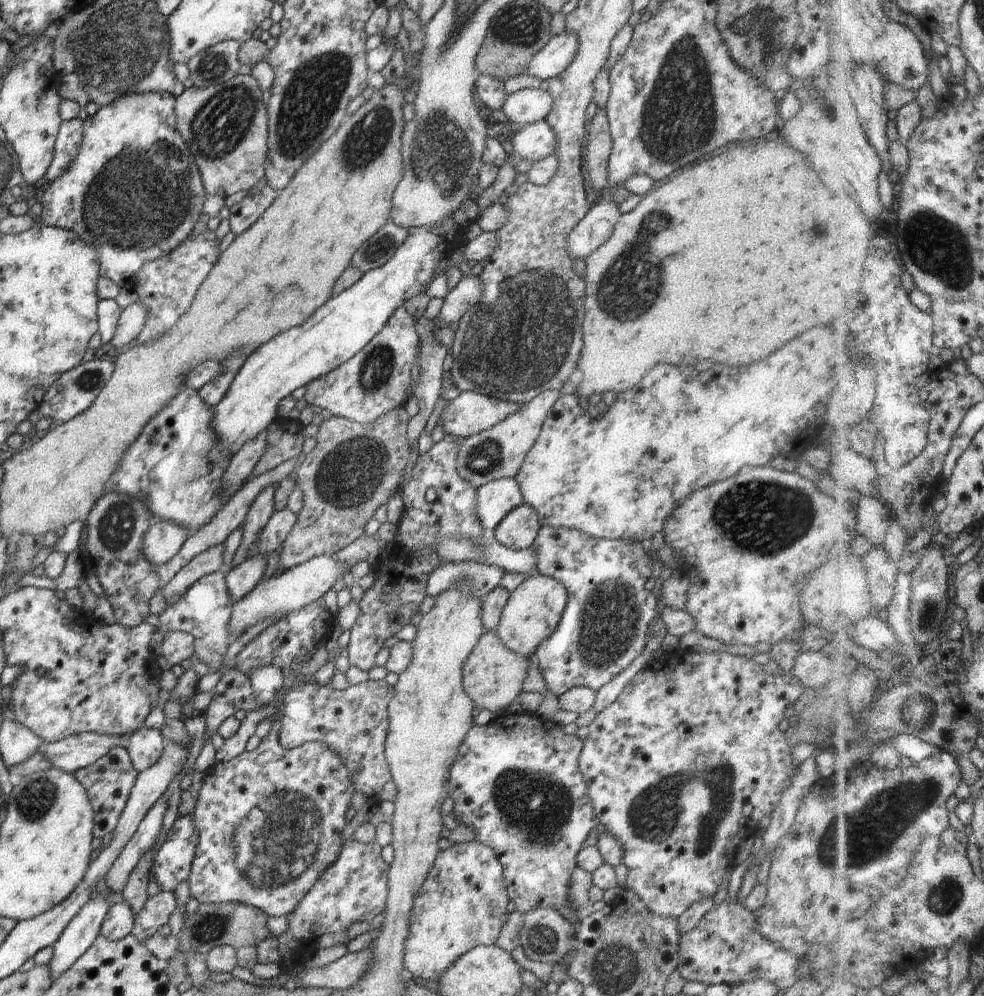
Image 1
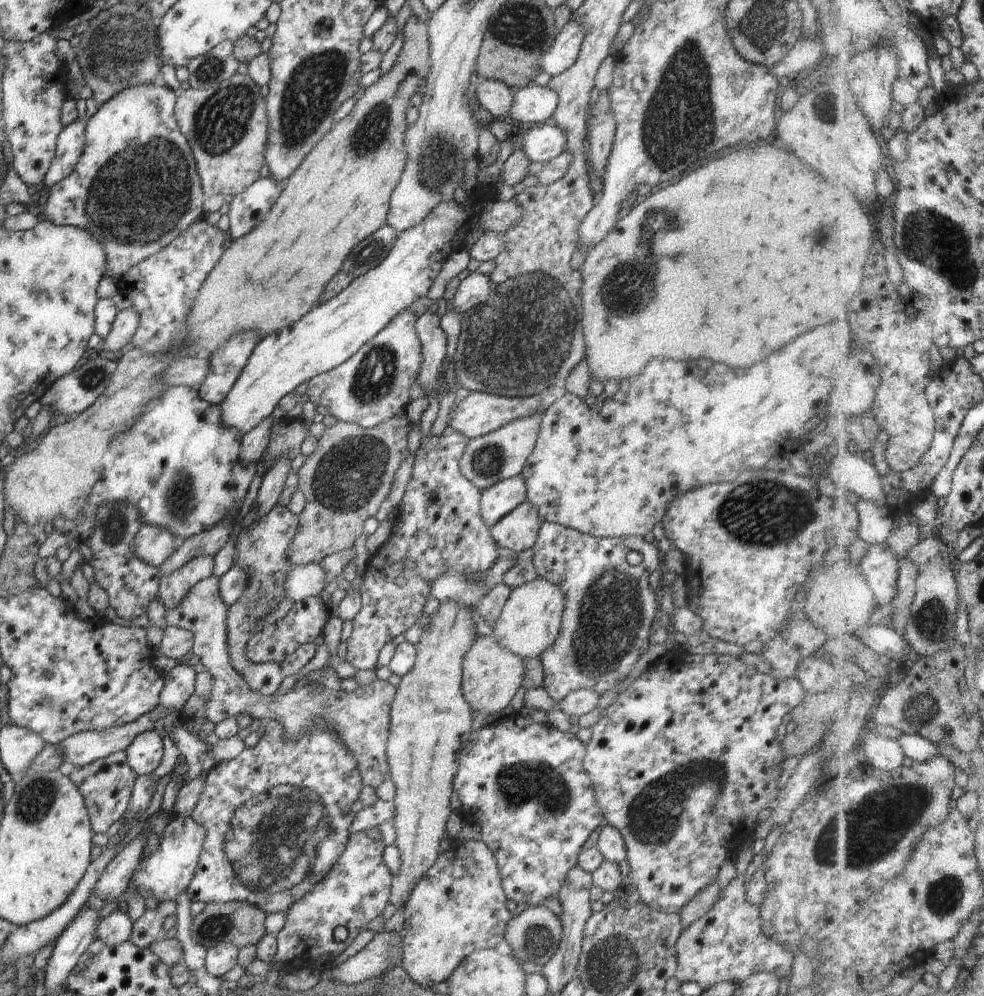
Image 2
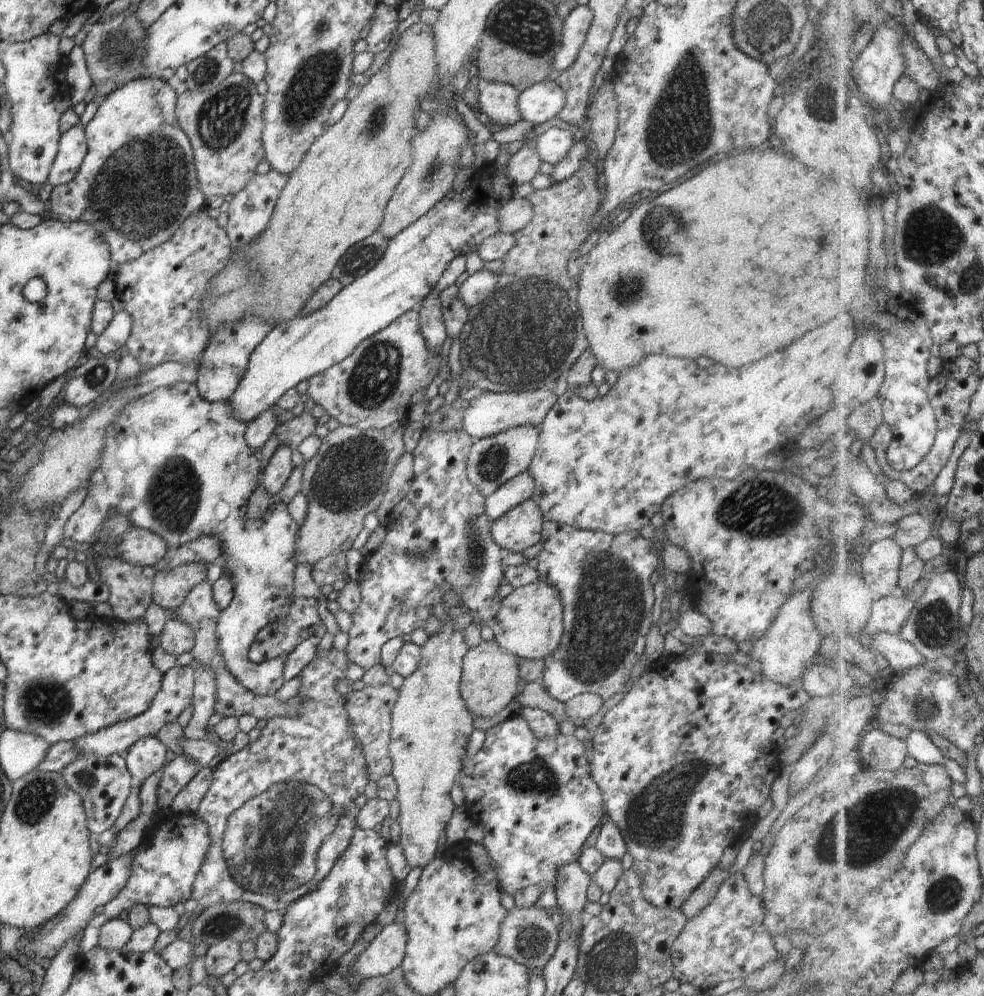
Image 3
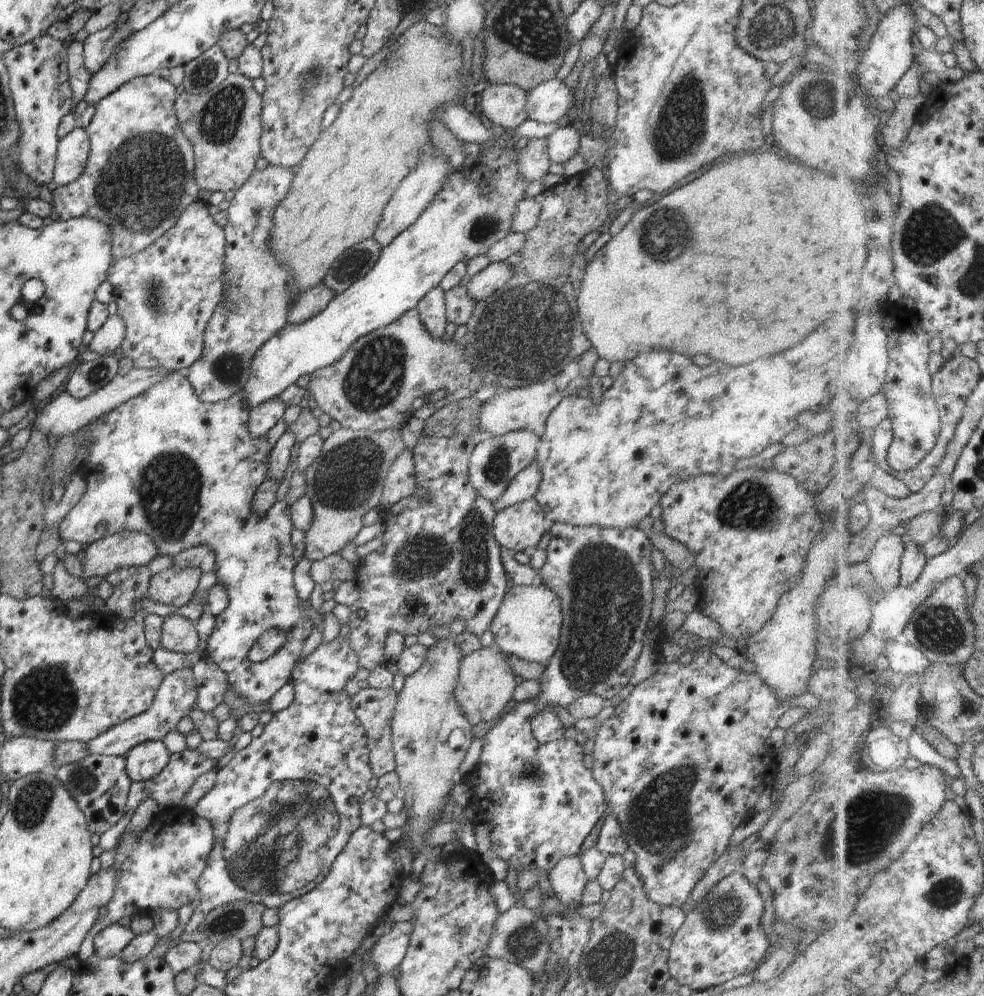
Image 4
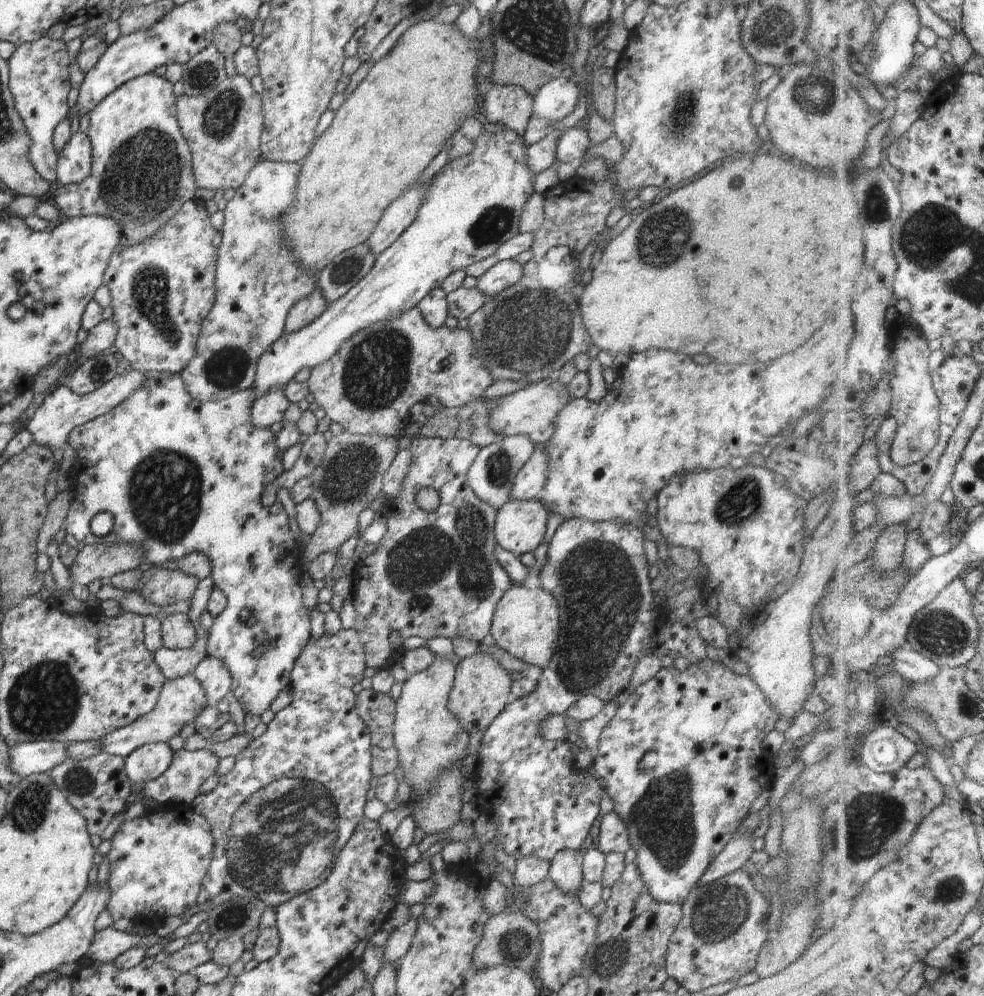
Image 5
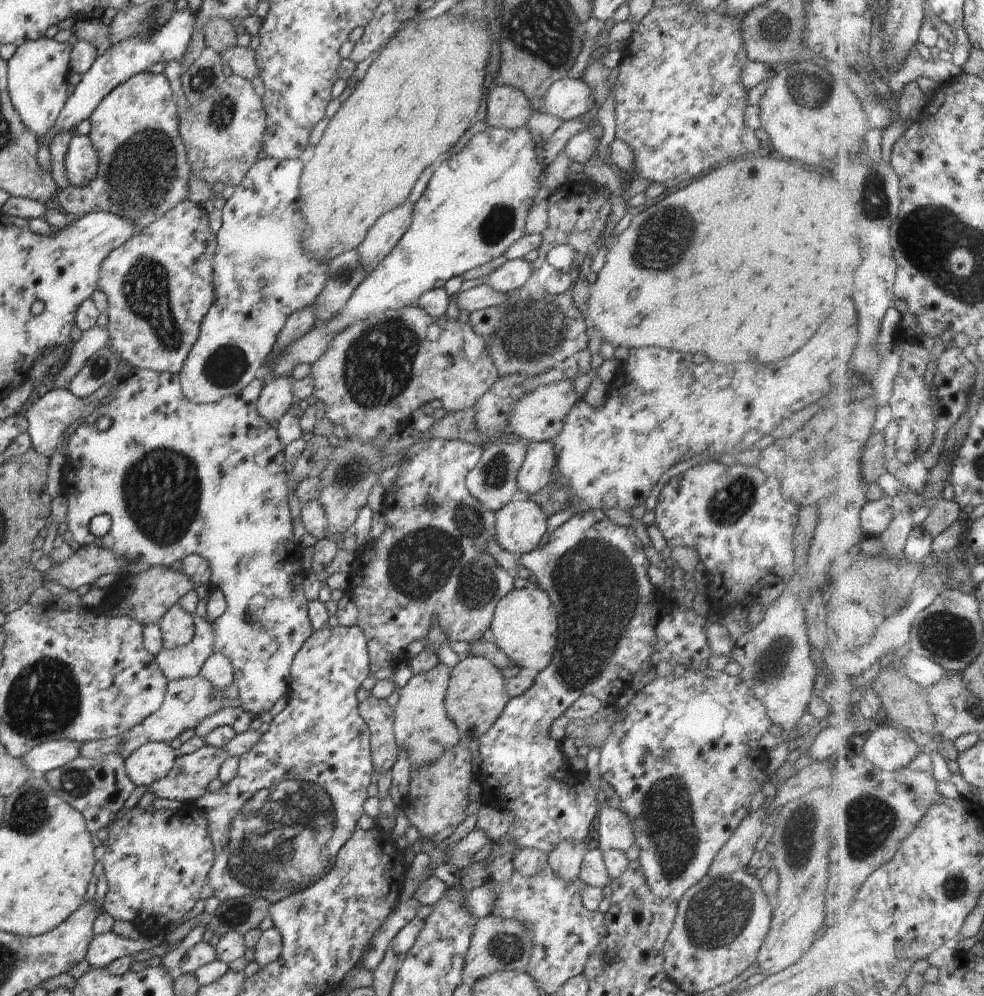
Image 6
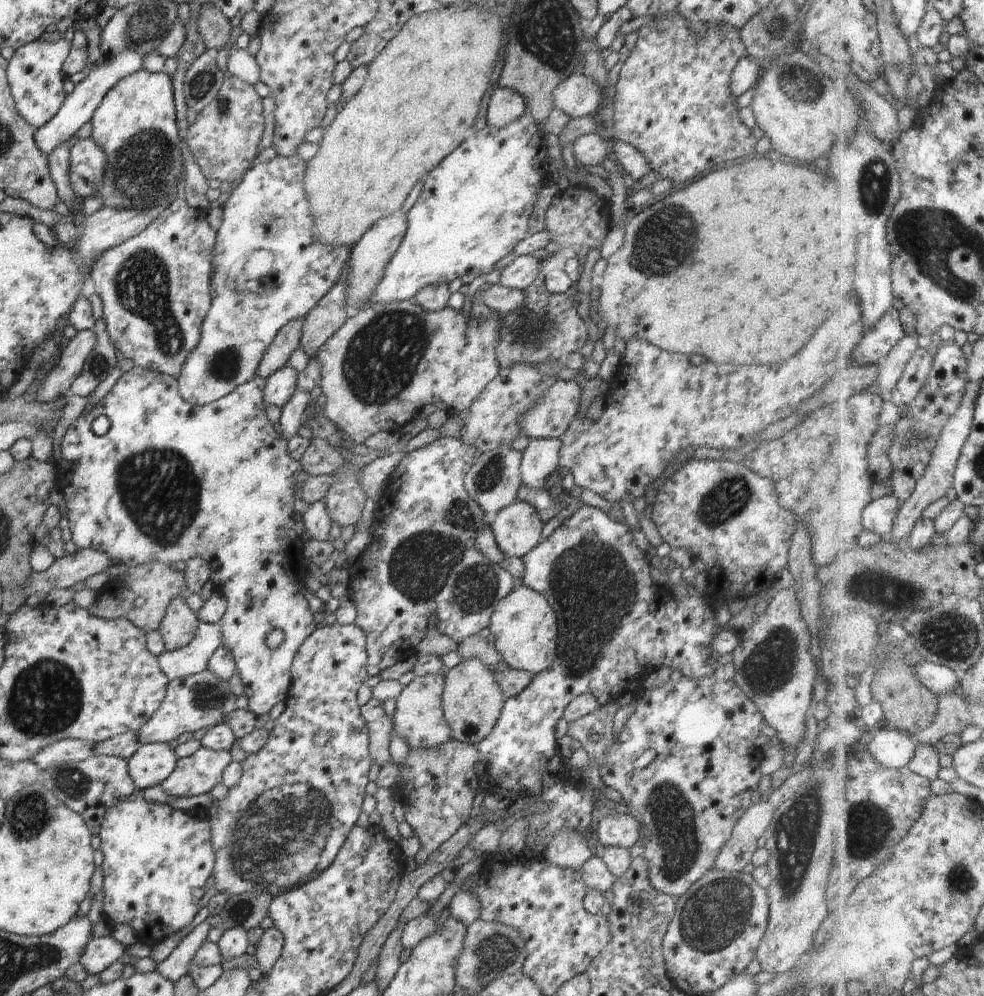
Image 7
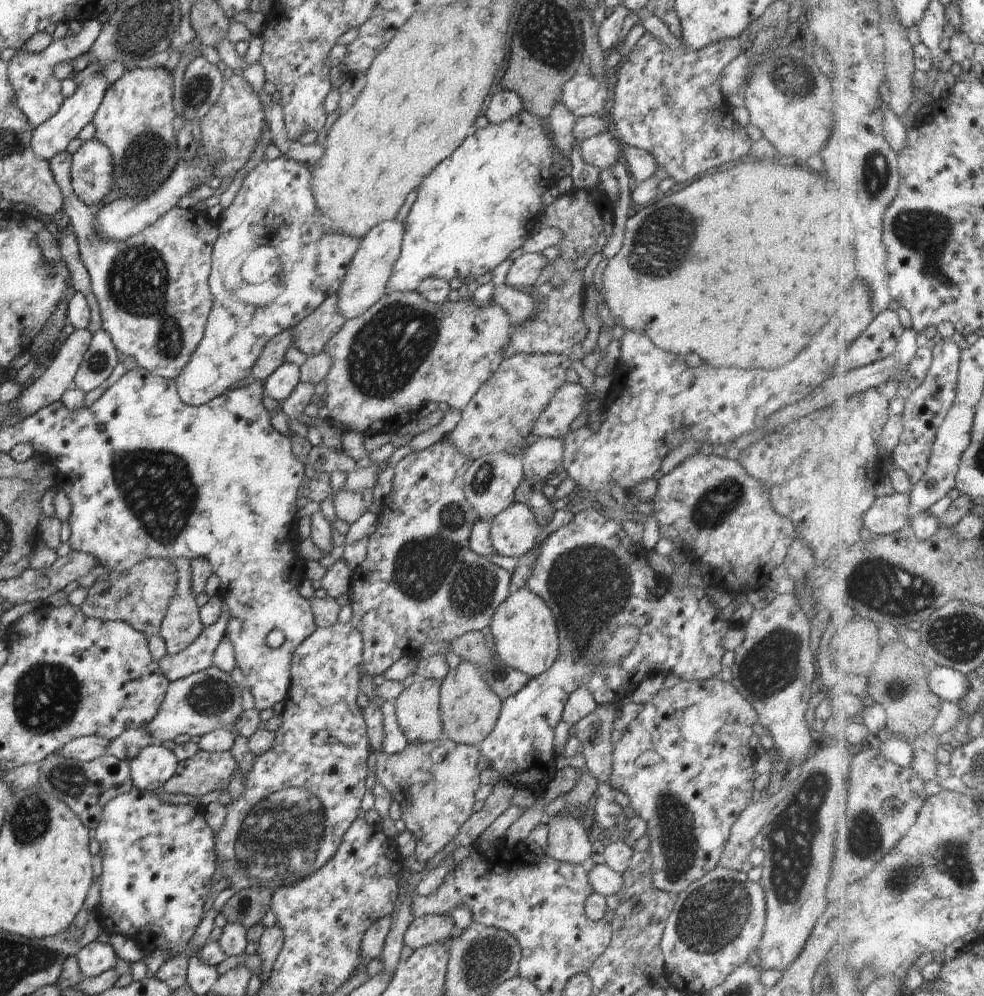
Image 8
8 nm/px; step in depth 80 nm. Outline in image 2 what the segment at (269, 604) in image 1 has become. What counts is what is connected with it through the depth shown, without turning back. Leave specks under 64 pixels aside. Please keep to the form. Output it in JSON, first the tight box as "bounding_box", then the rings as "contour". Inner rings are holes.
{"bounding_box":[285,563,328,602],"contour":[[[319,563],[297,565],[285,582],[285,598],[295,602],[308,597],[318,597],[328,583],[325,582],[325,570]]]}

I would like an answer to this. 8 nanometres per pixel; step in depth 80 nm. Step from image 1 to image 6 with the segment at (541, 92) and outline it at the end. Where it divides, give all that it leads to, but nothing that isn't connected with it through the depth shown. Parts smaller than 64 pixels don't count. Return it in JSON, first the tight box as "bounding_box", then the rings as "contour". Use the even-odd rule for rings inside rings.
{"bounding_box":[542,77,596,121],"contour":[[[564,77],[546,91],[542,112],[562,118],[563,121],[578,119],[594,112],[596,104],[591,88],[581,78]]]}

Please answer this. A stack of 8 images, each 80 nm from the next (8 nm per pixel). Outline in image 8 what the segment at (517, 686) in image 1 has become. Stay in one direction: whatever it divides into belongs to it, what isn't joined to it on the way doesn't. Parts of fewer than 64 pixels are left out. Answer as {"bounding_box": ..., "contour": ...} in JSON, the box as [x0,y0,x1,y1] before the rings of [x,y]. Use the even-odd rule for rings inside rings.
{"bounding_box":[439,661,501,747],"contour":[[[462,661],[456,668],[449,669],[439,688],[441,723],[446,738],[458,744],[477,747],[494,730],[501,702],[474,663]]]}

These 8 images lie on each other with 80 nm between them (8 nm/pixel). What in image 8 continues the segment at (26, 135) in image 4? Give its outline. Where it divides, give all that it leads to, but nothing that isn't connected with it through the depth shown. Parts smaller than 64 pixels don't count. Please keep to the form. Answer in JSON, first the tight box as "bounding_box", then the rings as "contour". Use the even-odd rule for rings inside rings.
{"bounding_box":[7,17,101,127],"contour":[[[94,17],[92,20],[84,23],[78,34],[66,35],[59,40],[53,40],[52,44],[41,53],[27,53],[23,48],[20,48],[15,53],[14,58],[7,64],[9,81],[17,96],[18,108],[35,127],[45,123],[51,116],[54,116],[65,99],[60,91],[61,81],[54,76],[54,67],[58,63],[72,61],[78,58],[78,56],[82,56],[86,52],[88,53],[100,33],[101,23],[98,18]]]}

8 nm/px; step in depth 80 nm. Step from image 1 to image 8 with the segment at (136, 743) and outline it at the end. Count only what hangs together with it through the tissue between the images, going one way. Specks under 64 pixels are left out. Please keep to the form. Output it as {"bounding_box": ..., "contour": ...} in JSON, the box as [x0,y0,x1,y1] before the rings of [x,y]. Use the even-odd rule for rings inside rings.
{"bounding_box":[129,745,178,793],"contour":[[[150,745],[142,749],[140,754],[129,762],[133,786],[151,793],[163,790],[164,783],[174,776],[178,763],[176,755],[162,745]]]}

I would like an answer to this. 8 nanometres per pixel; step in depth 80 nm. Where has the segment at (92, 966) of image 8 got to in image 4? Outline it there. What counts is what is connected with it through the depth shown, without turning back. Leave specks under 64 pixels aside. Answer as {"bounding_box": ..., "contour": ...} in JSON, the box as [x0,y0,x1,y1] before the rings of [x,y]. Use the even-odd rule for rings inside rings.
{"bounding_box":[93,923,135,958],"contour":[[[118,923],[103,928],[93,938],[93,950],[100,958],[118,956],[129,942],[135,937],[131,929],[122,927]]]}

